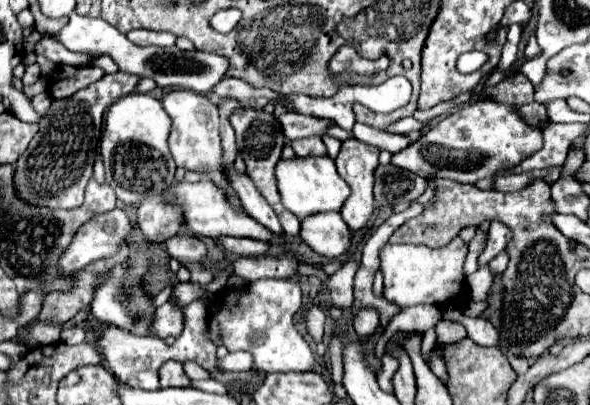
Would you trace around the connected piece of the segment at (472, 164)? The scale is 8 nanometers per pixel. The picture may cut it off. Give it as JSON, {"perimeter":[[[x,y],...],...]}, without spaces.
{"perimeter":[[[479,96],[477,100],[465,104],[459,112],[441,118],[439,124],[431,126],[405,150],[393,154],[391,162],[423,178],[437,176],[457,180],[461,184],[475,184],[481,178],[495,178],[501,170],[519,166],[541,148],[541,128],[529,128],[529,124],[517,116],[515,106]]]}

